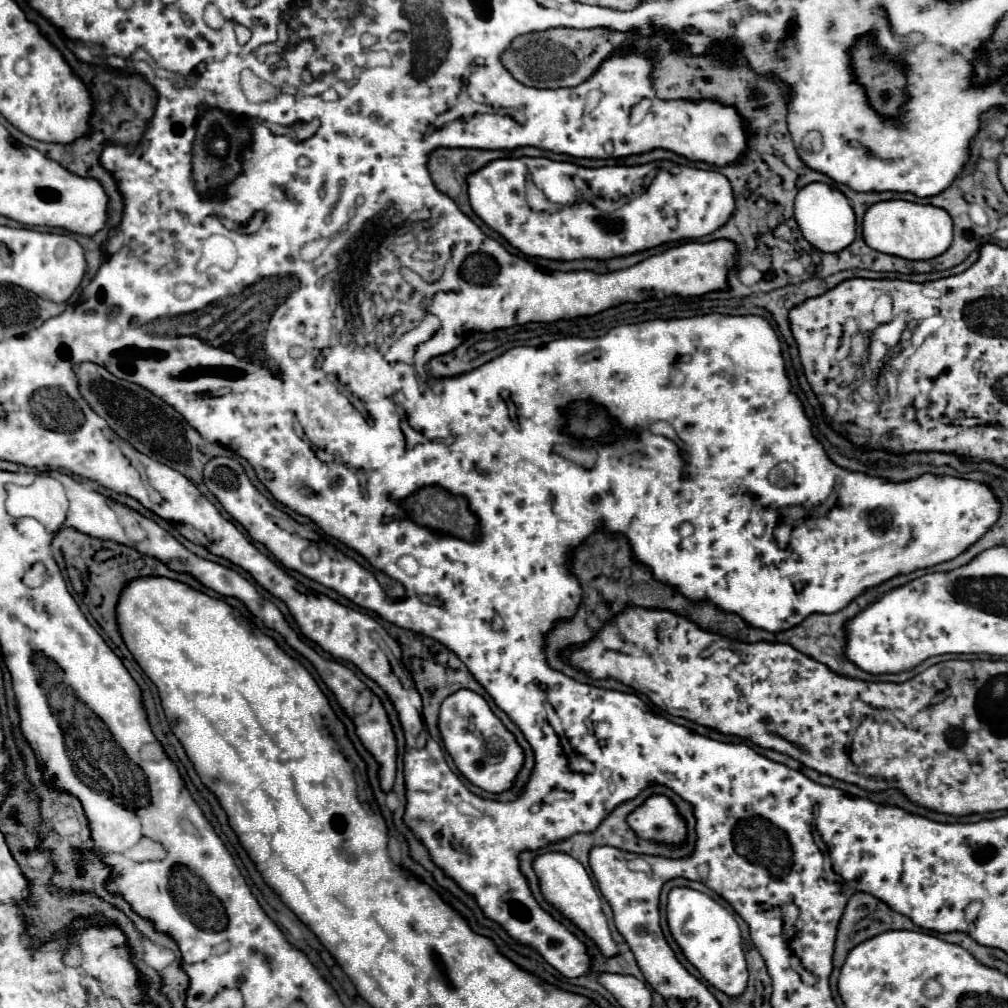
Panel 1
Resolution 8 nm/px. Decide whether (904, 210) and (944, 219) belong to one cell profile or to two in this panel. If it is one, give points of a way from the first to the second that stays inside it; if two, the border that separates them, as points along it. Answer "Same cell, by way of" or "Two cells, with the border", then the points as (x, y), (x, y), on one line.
Same cell, by way of (924, 219)

